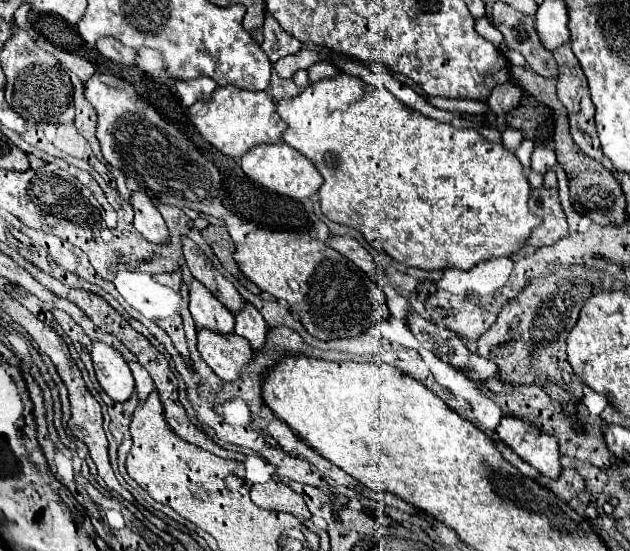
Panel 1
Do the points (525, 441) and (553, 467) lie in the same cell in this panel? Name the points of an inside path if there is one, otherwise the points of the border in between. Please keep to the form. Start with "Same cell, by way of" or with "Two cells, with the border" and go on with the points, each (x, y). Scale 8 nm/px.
Same cell, by way of (524, 444)

